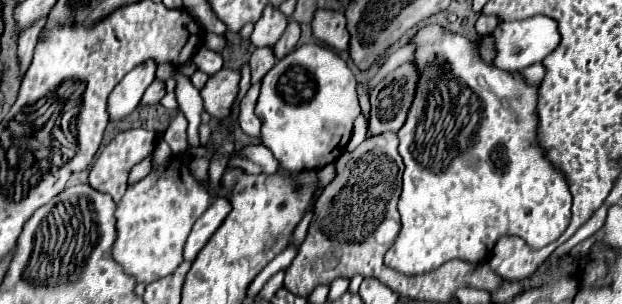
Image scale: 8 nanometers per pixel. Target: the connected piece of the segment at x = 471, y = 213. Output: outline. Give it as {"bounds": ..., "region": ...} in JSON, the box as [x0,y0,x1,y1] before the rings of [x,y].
{"bounds":[383,26,569,274],"region":[[[425,26],[417,32],[417,36],[413,38],[413,44],[417,44],[417,52],[413,62],[417,64],[417,70],[421,74],[419,84],[417,84],[417,94],[413,100],[413,106],[409,110],[407,122],[403,124],[403,128],[397,132],[399,136],[399,154],[403,158],[405,164],[405,172],[403,172],[403,190],[401,190],[401,198],[399,198],[399,216],[401,216],[401,230],[397,240],[393,242],[393,246],[387,250],[383,262],[385,266],[401,272],[401,274],[425,274],[429,270],[435,270],[439,266],[443,266],[449,260],[465,260],[465,262],[485,262],[491,256],[491,250],[495,248],[497,240],[501,236],[521,236],[527,244],[535,244],[535,248],[543,248],[549,242],[557,240],[563,230],[569,226],[569,184],[565,174],[553,166],[543,148],[539,146],[537,140],[537,88],[529,82],[525,82],[525,78],[519,72],[505,72],[499,70],[495,66],[487,66],[481,56],[477,54],[477,48],[473,42],[469,42],[467,38],[463,38],[461,34],[453,34],[443,30],[441,26]]]}

